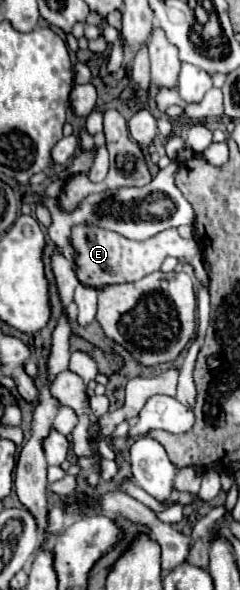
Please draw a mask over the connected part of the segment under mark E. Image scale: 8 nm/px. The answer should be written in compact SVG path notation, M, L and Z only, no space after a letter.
M74 225L72 227L72 247L76 251L74 257L74 267L76 267L76 277L82 285L94 287L94 289L104 289L108 285L118 285L118 283L132 283L142 279L144 275L150 275L160 269L162 261L172 255L172 257L186 257L188 261L196 255L194 241L178 237L176 229L166 229L160 231L158 235L146 239L146 241L132 241L126 239L114 231L100 229L94 225Z

